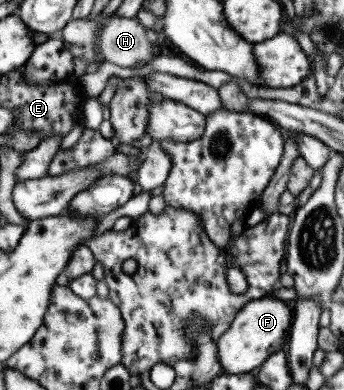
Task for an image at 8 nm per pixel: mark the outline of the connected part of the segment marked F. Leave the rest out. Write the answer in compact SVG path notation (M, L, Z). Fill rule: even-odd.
M271 295L247 302L236 314L232 325L217 341L218 358L224 374L255 372L272 354L286 347L293 321L294 307L291 303Z

